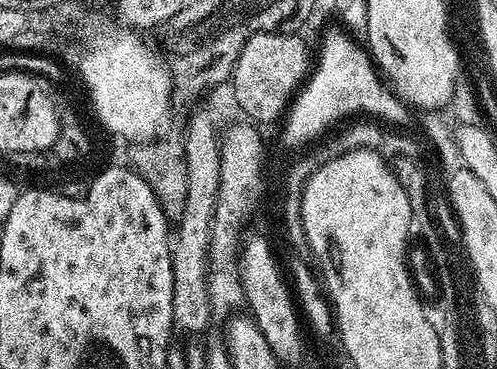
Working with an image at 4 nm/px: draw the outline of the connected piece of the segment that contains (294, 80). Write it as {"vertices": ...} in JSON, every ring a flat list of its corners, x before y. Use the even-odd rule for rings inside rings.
{"vertices":[[297,33,284,34,257,34,248,39,240,56,234,65,232,75,232,87,234,86,234,102,247,114,249,121,277,123,289,111,290,103,294,101,294,95,302,89,308,75,312,70,312,50,306,47,306,42]]}

